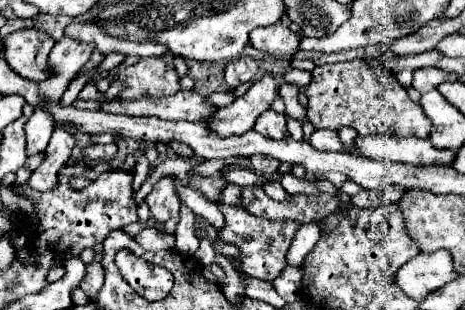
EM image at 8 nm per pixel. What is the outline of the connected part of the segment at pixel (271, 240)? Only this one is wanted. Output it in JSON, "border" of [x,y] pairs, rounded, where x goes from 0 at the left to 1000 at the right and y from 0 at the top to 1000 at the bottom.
{"border":[[[495,594],[482,613],[469,665],[473,684],[486,697],[486,729],[482,742],[469,748],[469,761],[477,781],[495,781],[516,800],[516,852],[533,890],[585,910],[615,865],[611,826],[645,729],[637,729],[637,716],[576,716],[572,703],[542,703],[542,690],[533,690],[525,671],[512,665],[512,645],[516,645],[516,600]]]}

